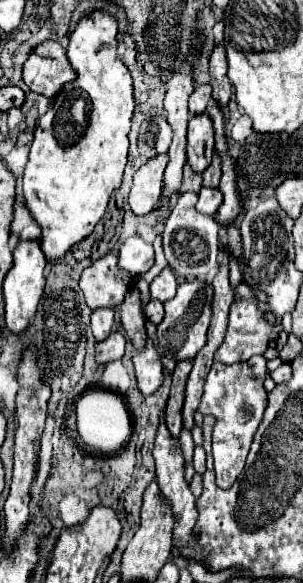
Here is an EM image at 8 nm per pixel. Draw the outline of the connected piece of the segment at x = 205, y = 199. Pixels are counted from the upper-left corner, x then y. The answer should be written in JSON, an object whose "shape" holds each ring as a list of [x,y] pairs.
{"shape":[[[202,187],[200,193],[198,193],[198,205],[196,205],[196,209],[202,211],[202,213],[206,213],[206,215],[214,215],[218,211],[220,203],[222,203],[222,193],[218,189],[206,189],[206,187]]]}

